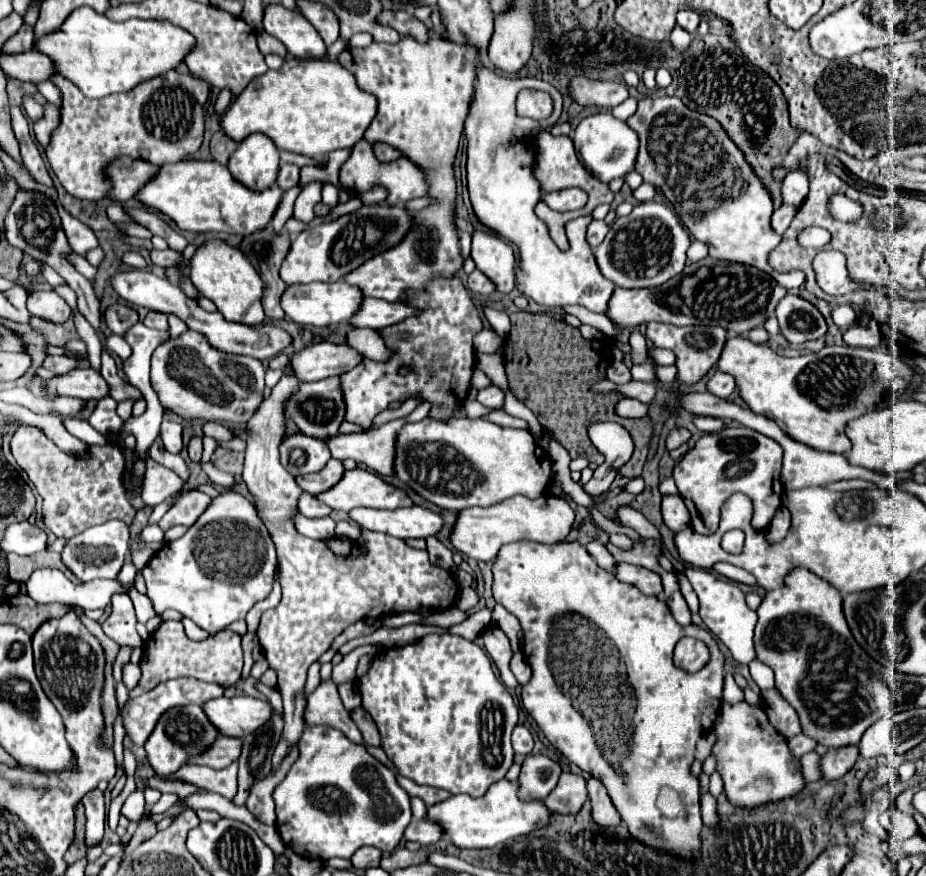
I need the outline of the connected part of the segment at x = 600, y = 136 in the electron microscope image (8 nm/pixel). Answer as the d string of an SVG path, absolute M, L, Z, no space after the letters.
M597 113L589 115L579 121L579 125L573 129L571 139L575 143L575 151L585 165L587 171L591 171L599 181L609 183L613 179L623 179L627 173L635 169L637 151L639 151L639 137L633 129L627 127L625 121L615 119L611 113Z

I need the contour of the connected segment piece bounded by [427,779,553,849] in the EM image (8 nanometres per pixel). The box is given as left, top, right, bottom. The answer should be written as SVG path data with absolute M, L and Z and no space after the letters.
M501 779L493 783L485 797L473 799L469 795L453 795L445 803L437 803L435 807L429 807L427 817L437 819L441 827L445 827L445 837L461 847L461 849L485 849L495 847L507 839L515 839L519 835L527 835L529 831L537 831L549 825L551 811L547 805L539 799L523 801L517 797L519 783Z

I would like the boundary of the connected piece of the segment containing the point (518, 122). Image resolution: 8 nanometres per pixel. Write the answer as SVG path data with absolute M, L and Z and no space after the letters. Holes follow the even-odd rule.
M483 63L477 71L477 85L471 103L469 117L465 121L467 133L467 181L469 181L469 197L473 203L473 211L481 223L499 233L503 239L515 243L521 253L521 265L515 269L517 289L539 305L547 307L565 307L565 305L581 305L595 313L605 313L607 303L613 295L615 283L605 279L595 263L589 243L585 241L585 229L591 217L579 217L567 225L567 235L571 249L559 251L553 239L549 237L547 225L535 217L533 209L539 201L545 201L555 211L573 211L585 205L587 195L581 189L565 189L555 193L545 193L535 179L535 133L537 129L549 129L561 117L563 97L561 93L539 79L519 77L501 73L489 63ZM525 87L541 89L551 93L555 111L547 121L533 121L529 117L519 117L515 113L517 93Z

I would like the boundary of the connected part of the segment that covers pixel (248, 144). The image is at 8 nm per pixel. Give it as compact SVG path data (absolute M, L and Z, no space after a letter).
M253 133L231 153L227 167L237 181L245 183L245 187L257 187L257 191L263 191L277 179L279 151L267 135Z

